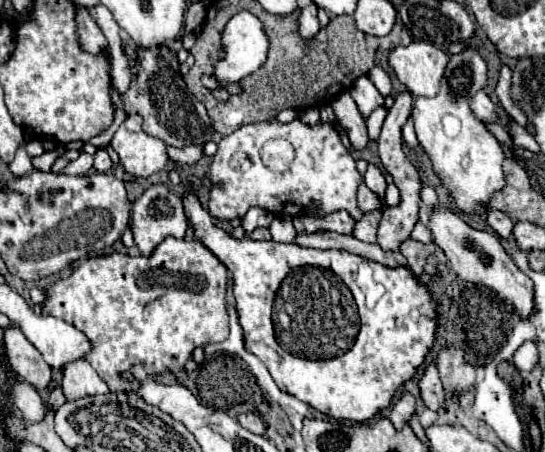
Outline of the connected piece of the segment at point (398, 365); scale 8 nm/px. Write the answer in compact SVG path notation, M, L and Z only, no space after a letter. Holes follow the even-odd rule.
M184 183L184 189L184 213L194 235L232 271L236 311L244 329L244 347L262 359L276 385L284 393L334 419L368 421L380 409L388 407L394 391L414 377L416 367L422 365L434 343L436 313L432 293L418 283L414 273L406 271L406 267L392 269L375 263L375 279L386 287L386 293L374 309L368 309L364 295L356 285L356 269L360 263L358 255L338 249L308 249L294 243L284 245L276 241L234 239L212 223L210 213L200 205L198 195L190 191L188 183ZM290 273L298 273L298 279L302 277L304 283L282 283Z

